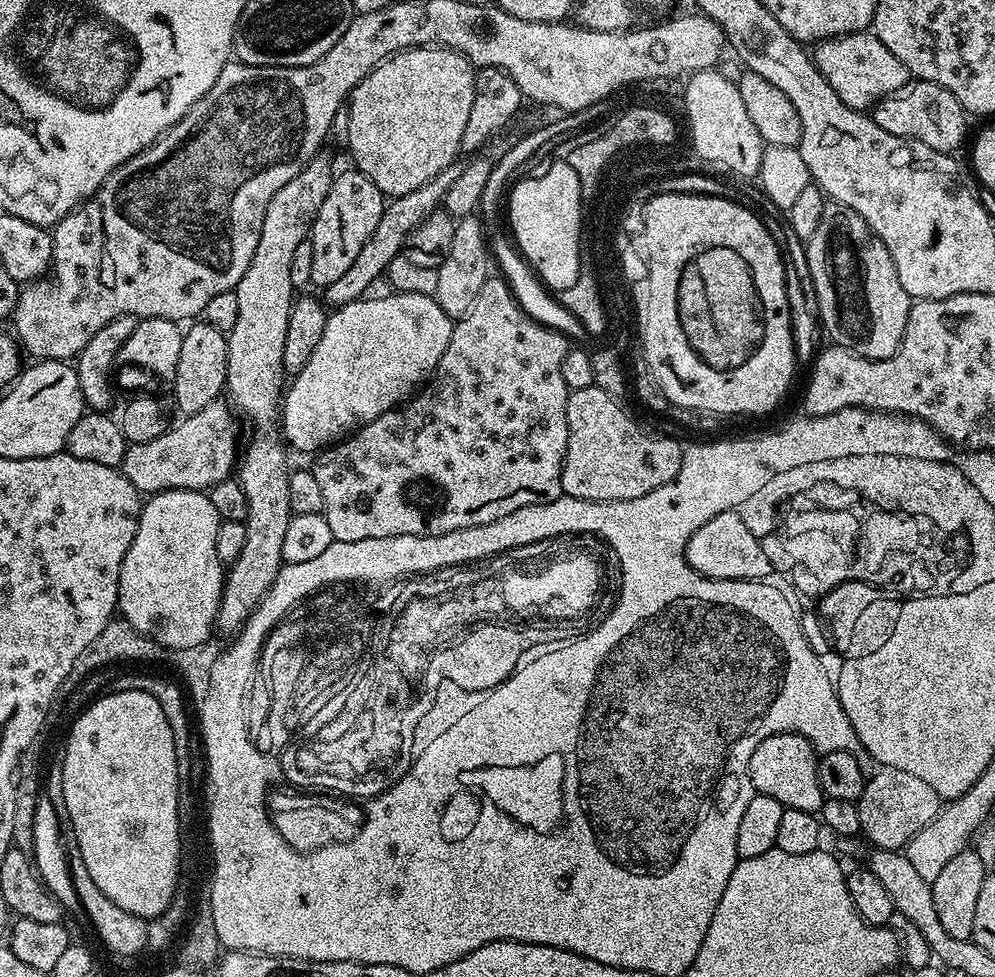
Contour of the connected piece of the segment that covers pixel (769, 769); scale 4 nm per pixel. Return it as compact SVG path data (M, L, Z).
M783 732L758 742L754 754L750 754L748 773L753 789L759 795L778 798L785 809L819 813L825 802L824 791L818 782L818 748L807 736Z

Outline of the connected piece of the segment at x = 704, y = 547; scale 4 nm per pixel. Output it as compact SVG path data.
M734 510L718 512L714 518L706 522L705 526L700 526L688 539L685 556L692 569L712 580L764 580L774 570L766 552L762 550L761 544L754 538L754 534L748 530L746 524L742 522L740 514Z

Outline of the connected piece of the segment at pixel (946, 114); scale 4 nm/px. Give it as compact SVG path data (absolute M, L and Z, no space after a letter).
M925 80L913 83L895 96L887 96L871 109L870 115L874 122L878 122L878 126L882 126L882 130L886 130L886 134L898 134L898 138L917 140L930 146L930 150L949 154L955 153L955 148L963 142L968 132L969 117L958 98L954 98L950 90L942 90L942 86Z

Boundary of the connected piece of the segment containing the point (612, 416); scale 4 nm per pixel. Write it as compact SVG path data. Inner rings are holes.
M595 386L586 390L571 390L566 402L566 426L568 441L562 466L562 493L579 500L614 502L642 498L650 490L658 490L666 482L673 480L682 466L684 448L668 436L651 436L643 432L630 417L624 413L625 405Z

